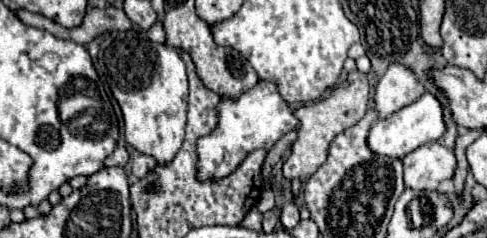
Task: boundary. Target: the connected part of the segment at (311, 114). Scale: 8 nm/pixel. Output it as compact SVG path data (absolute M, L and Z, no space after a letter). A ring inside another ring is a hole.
M355 70L355 72L349 72L347 82L341 86L335 86L327 98L297 108L295 116L299 116L301 120L299 136L291 146L291 156L283 164L283 176L287 180L299 178L305 182L307 176L311 176L311 172L315 172L327 160L327 150L333 138L363 118L367 110L367 100L369 100L369 78L367 74Z

